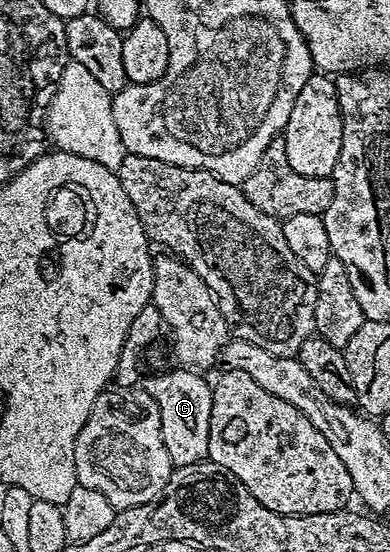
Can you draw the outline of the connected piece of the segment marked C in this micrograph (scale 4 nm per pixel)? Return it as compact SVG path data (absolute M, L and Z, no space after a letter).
M196 369L176 370L178 371L168 371L165 375L152 375L149 379L147 376L142 383L145 393L156 402L155 414L158 416L162 441L166 441L166 453L170 453L173 468L203 463L208 459L212 408L209 380L204 380L205 376Z

